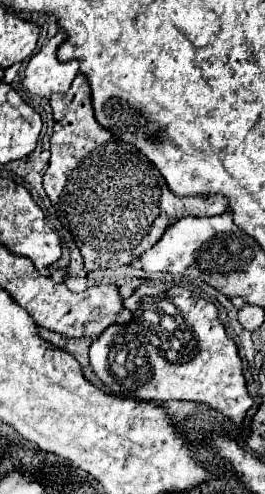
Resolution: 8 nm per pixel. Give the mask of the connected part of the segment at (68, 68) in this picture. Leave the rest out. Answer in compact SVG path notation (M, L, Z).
M59 31L41 47L39 53L31 57L23 79L23 85L31 93L39 97L51 97L53 93L65 93L71 87L71 81L79 73L79 63L61 63L57 59L57 49L65 39L67 35Z

